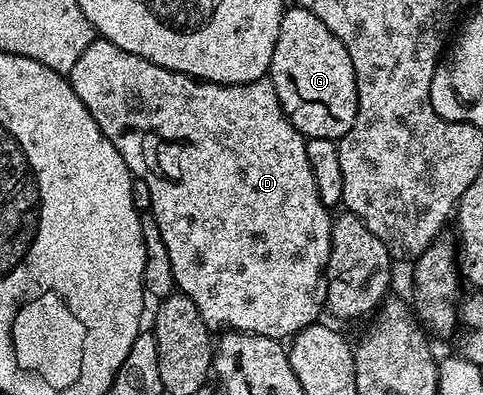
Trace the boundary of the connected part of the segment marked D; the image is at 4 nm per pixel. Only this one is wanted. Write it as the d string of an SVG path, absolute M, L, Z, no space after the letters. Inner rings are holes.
M95 37L80 53L80 61L72 65L69 81L76 97L84 101L88 113L100 125L104 137L116 145L120 157L128 165L134 179L145 181L152 193L150 211L156 225L160 225L160 237L164 237L164 245L168 245L168 258L172 260L174 286L181 294L188 296L200 309L200 317L204 317L207 327L211 329L229 329L246 331L250 335L263 335L279 341L289 340L297 333L319 318L320 303L314 300L314 286L319 286L323 278L326 262L330 256L332 245L332 211L320 201L320 193L316 189L316 177L312 177L312 165L308 165L306 139L291 124L280 105L280 97L276 97L276 89L269 78L257 79L244 85L224 85L223 83L203 83L191 75L176 73L164 69L160 65L152 65L152 61L144 61L144 57L136 57L136 53L128 53L112 41Z

